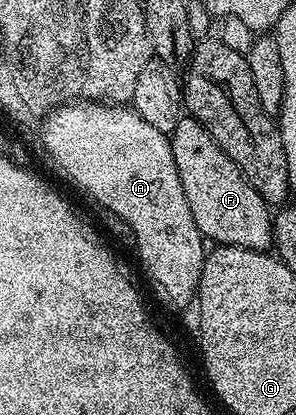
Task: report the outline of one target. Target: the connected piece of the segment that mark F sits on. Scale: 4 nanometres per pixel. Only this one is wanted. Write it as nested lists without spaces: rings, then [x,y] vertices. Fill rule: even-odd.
[[[182,116],[181,122],[169,137],[171,155],[175,155],[175,171],[179,171],[179,183],[183,183],[183,195],[187,195],[187,207],[191,207],[191,215],[195,219],[195,227],[199,227],[202,238],[217,245],[238,245],[248,249],[268,250],[273,244],[273,219],[270,206],[251,187],[251,183],[227,159],[227,155],[211,139],[211,135],[194,117]]]

